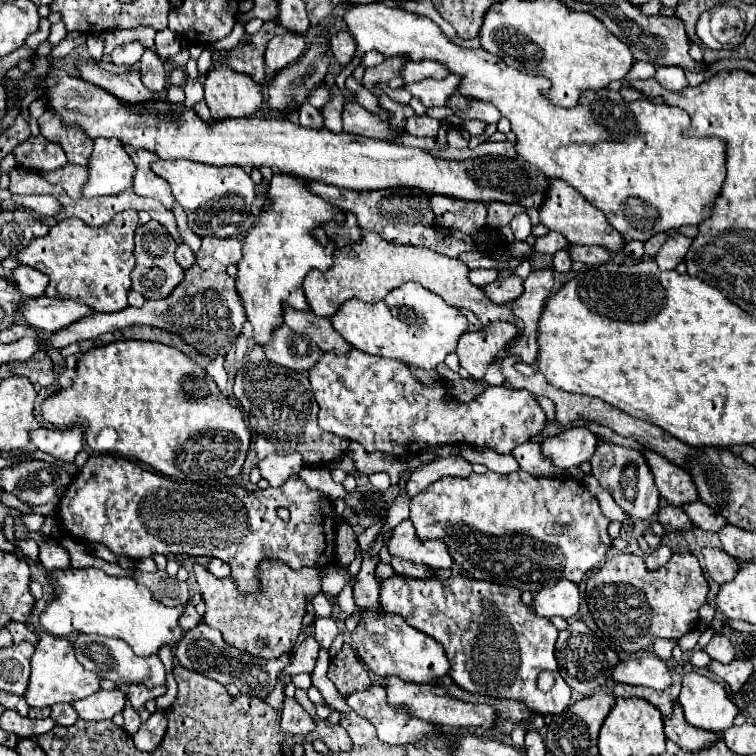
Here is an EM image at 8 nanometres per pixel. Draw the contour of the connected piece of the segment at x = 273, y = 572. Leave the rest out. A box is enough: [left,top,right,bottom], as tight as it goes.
[195,560,321,658]

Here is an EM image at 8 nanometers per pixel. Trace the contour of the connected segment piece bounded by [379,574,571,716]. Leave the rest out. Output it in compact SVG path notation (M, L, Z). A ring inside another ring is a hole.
M459 574L453 578L435 578L435 580L401 580L401 576L393 576L381 584L379 600L385 612L401 614L405 622L419 632L435 638L443 644L445 654L449 658L449 676L453 682L473 694L485 694L493 698L509 698L525 704L535 714L557 714L569 706L571 688L559 674L559 664L555 660L555 642L557 628L551 620L533 616L533 608L521 602L521 592L513 586L497 586L485 580L475 580L467 574ZM543 670L551 670L555 674L555 684L549 692L541 692L537 686L537 676Z

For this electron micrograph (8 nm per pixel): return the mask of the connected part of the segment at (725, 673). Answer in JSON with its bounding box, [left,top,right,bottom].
[707,660,755,694]

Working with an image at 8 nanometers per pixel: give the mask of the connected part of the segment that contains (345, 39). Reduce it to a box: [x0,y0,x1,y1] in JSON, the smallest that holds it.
[331,32,357,66]

